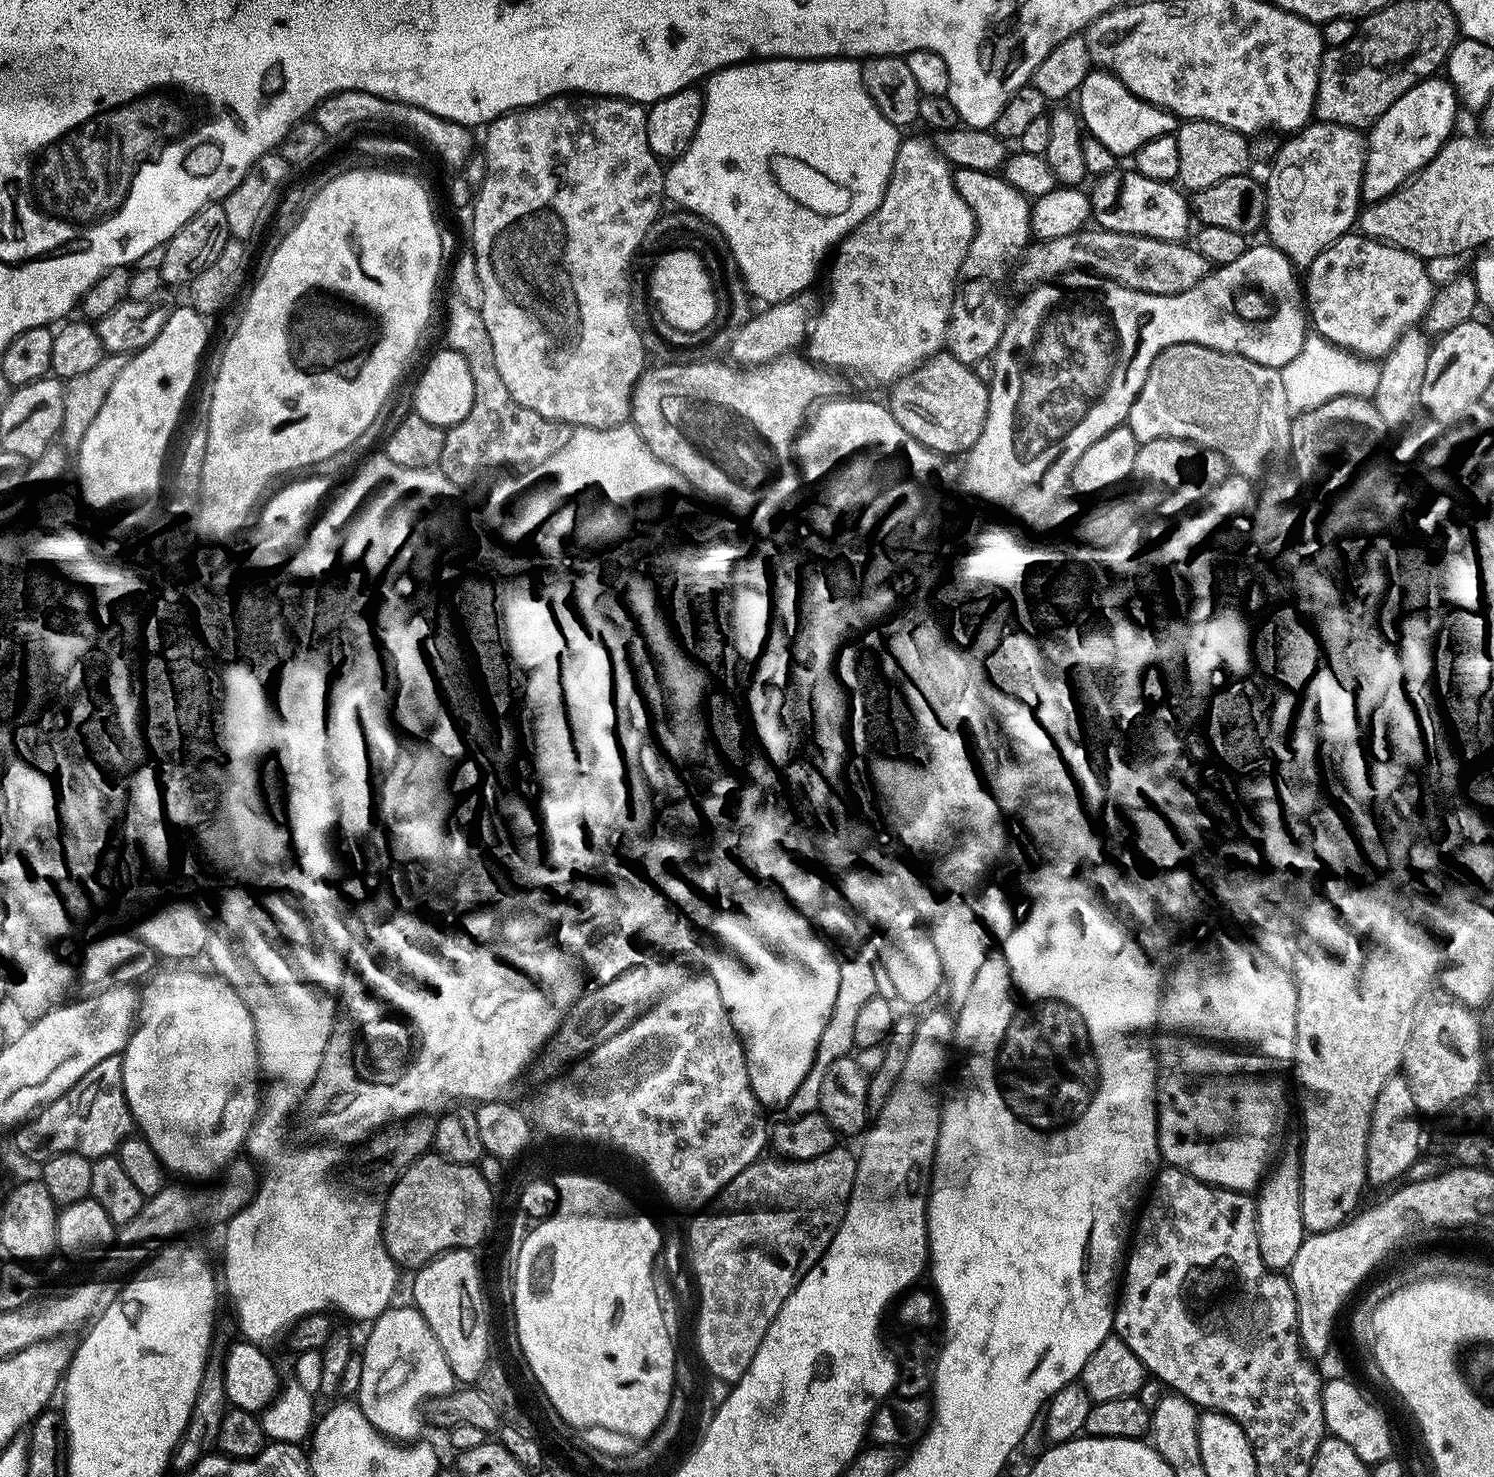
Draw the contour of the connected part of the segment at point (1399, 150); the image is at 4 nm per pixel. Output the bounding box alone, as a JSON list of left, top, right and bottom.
[1360,79,1457,202]

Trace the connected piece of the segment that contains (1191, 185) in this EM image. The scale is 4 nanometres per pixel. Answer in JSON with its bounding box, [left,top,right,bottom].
[1175,120,1250,192]

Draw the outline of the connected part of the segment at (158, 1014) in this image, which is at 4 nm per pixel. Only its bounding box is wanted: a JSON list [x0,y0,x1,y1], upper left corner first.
[120,972,262,1176]

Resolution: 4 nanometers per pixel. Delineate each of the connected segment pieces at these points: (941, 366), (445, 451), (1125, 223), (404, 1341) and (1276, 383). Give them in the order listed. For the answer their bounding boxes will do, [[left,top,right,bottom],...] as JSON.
[[886,350,988,458],[438,298,573,489],[1088,170,1190,242],[358,1306,458,1442],[1126,344,1294,482]]

